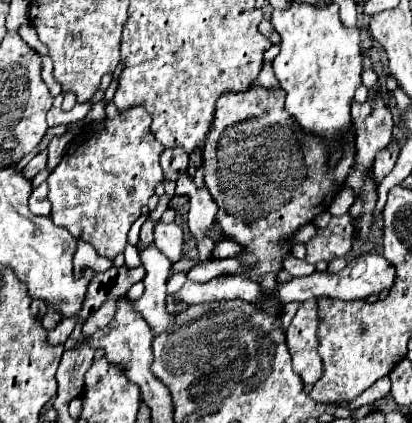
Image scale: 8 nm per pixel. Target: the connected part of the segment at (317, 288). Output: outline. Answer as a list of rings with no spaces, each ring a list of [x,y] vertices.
[[[365,253],[357,259],[353,259],[341,273],[329,275],[329,273],[313,273],[309,277],[295,277],[289,283],[277,285],[279,301],[307,301],[311,297],[333,297],[333,299],[365,299],[369,295],[379,295],[383,291],[389,291],[395,283],[395,267],[377,253]]]

